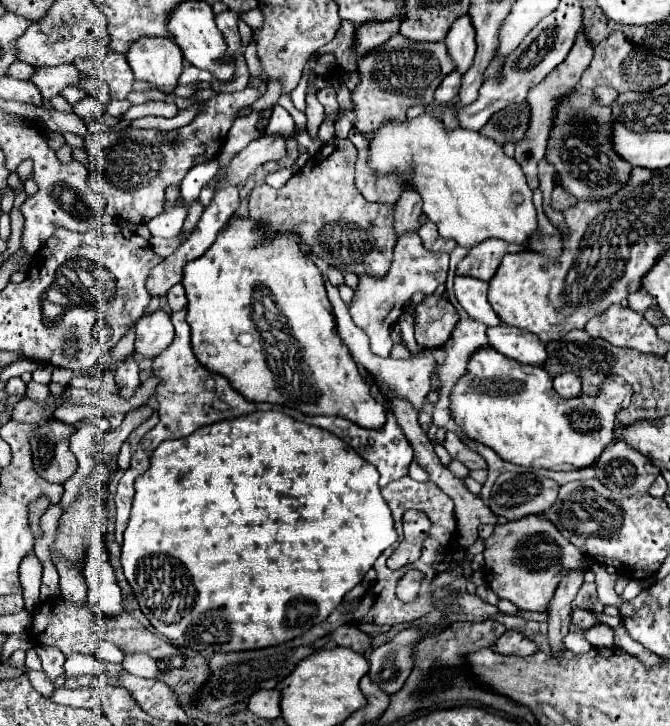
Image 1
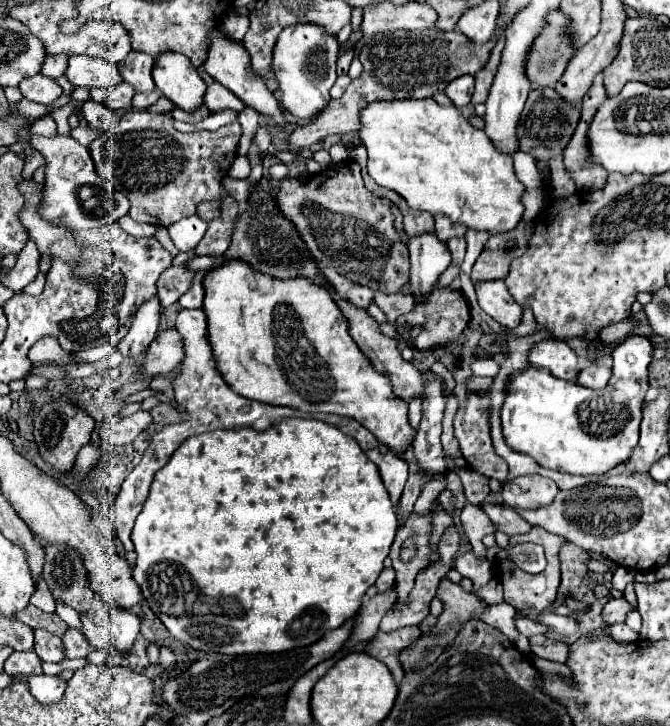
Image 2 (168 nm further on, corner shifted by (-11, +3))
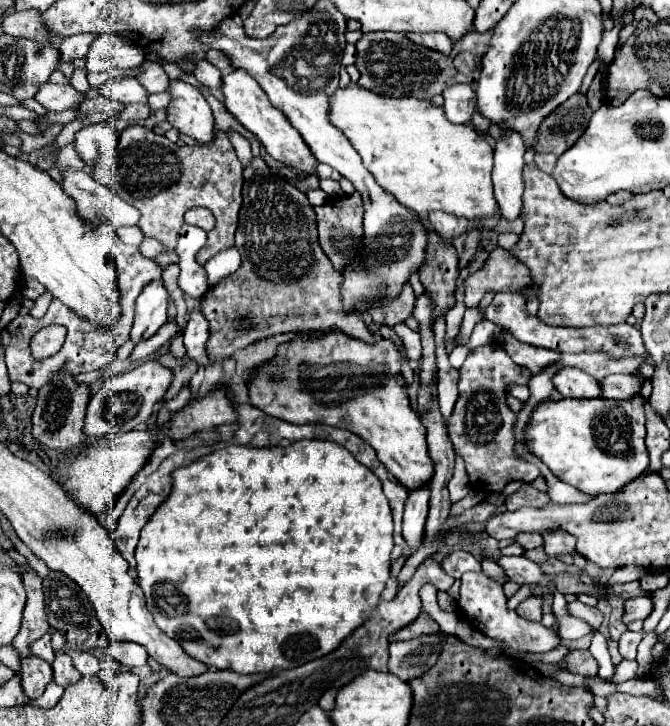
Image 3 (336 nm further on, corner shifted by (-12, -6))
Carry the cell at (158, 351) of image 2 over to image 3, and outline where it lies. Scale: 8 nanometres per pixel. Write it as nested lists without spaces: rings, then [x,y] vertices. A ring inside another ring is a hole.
[[[146,360],[142,366],[136,366],[130,372],[112,376],[110,380],[106,380],[102,390],[92,396],[88,404],[84,434],[90,440],[96,440],[106,434],[130,432],[138,428],[150,418],[150,414],[154,412],[154,404],[164,398],[170,382],[172,382],[172,370],[164,368],[158,360]]]

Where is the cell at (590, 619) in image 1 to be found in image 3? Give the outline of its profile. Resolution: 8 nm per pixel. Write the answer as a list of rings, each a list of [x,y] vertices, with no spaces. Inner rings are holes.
[[[640,596],[640,598],[630,598],[626,602],[626,612],[624,612],[624,624],[630,624],[634,620],[646,620],[654,608],[654,602],[650,596]]]

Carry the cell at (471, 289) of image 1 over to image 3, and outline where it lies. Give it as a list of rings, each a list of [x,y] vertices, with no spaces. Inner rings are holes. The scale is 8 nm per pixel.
[[[498,292],[492,300],[492,304],[486,308],[486,318],[500,326],[502,330],[514,334],[520,342],[540,346],[540,348],[550,348],[550,350],[560,350],[566,354],[580,354],[580,352],[606,352],[612,358],[628,358],[628,356],[644,356],[644,344],[640,330],[636,326],[630,326],[626,322],[614,324],[614,326],[592,326],[592,328],[558,328],[558,326],[548,326],[540,322],[536,316],[530,316],[526,310],[526,298],[522,294],[504,294]]]

